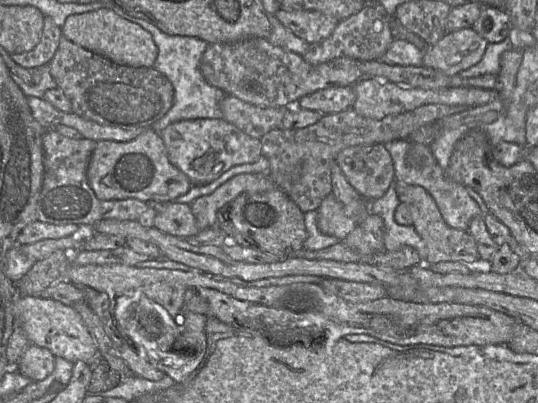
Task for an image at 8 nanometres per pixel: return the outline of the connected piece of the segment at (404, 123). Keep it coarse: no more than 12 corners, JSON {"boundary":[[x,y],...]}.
{"boundary":[[351,107],[260,139],[276,186],[305,213],[332,193],[343,149],[408,139],[467,109],[377,120]]}

